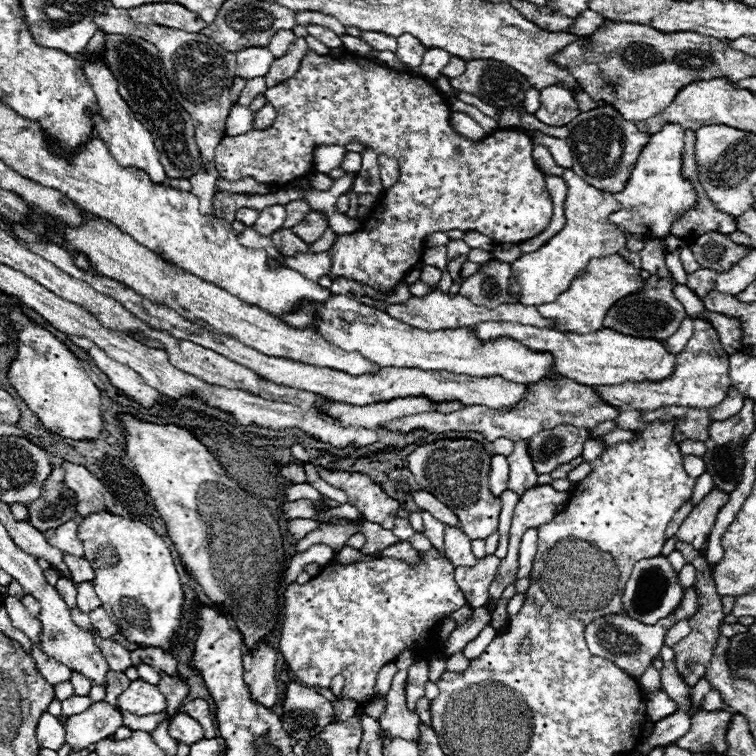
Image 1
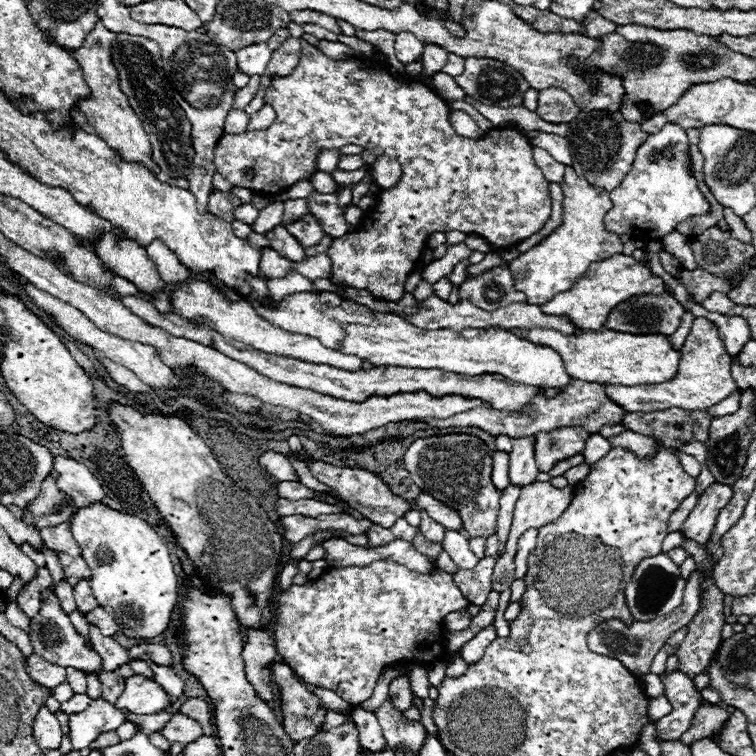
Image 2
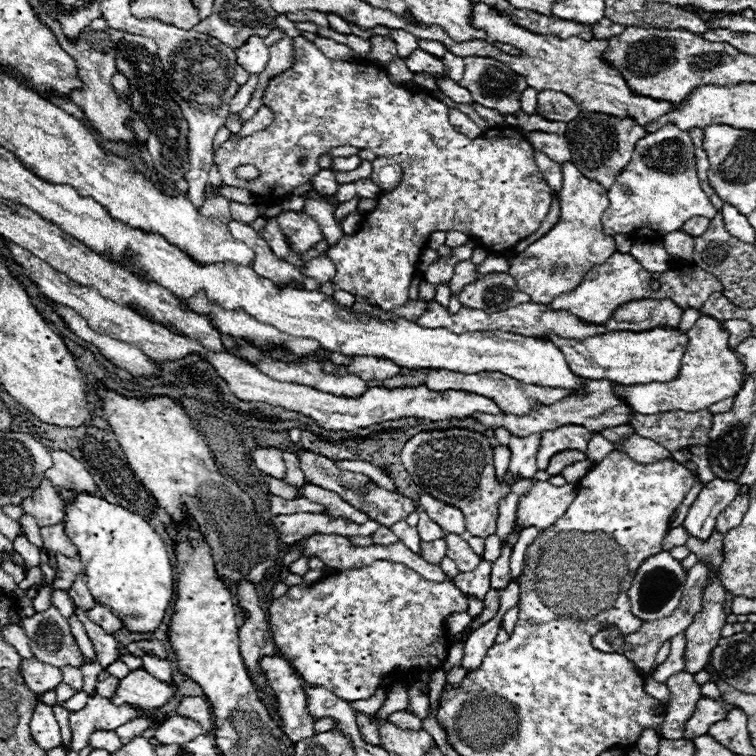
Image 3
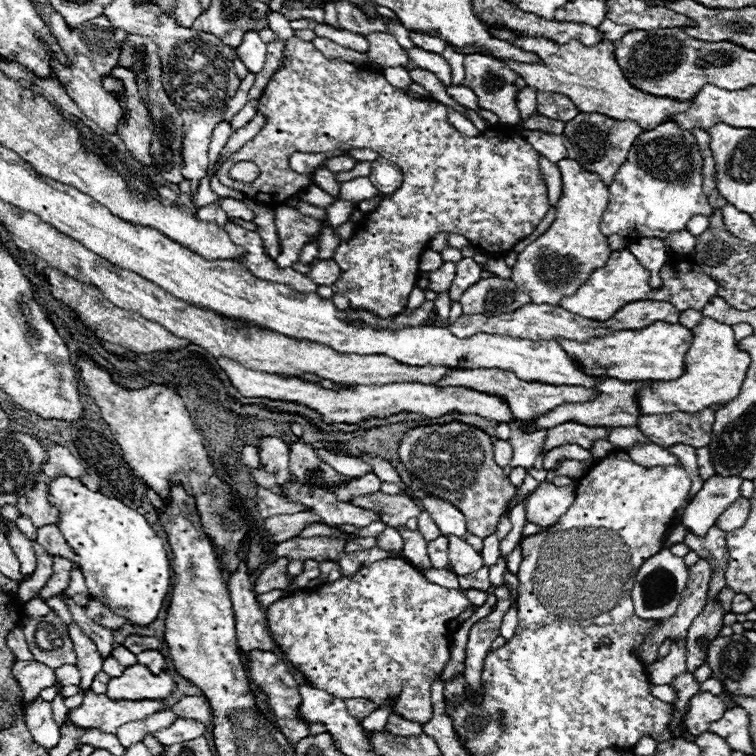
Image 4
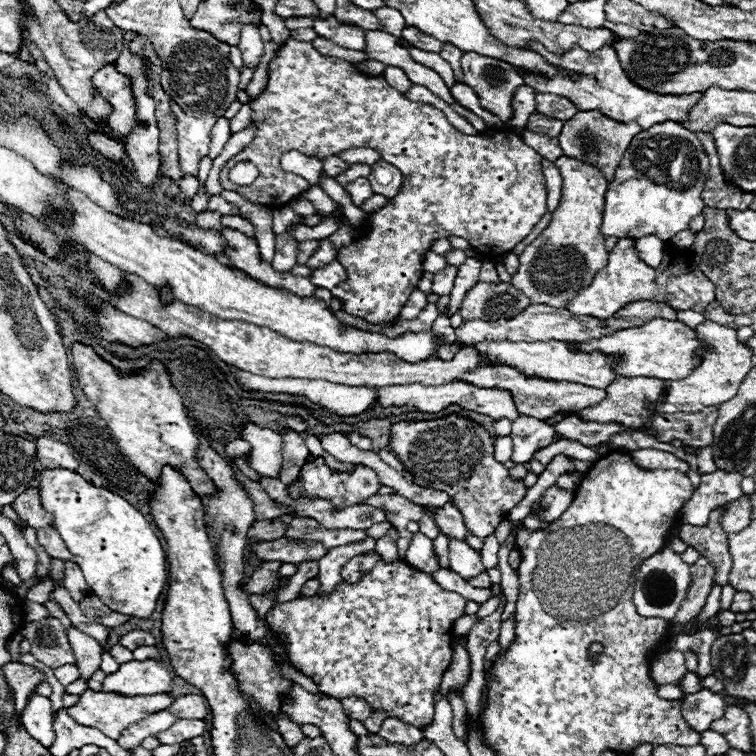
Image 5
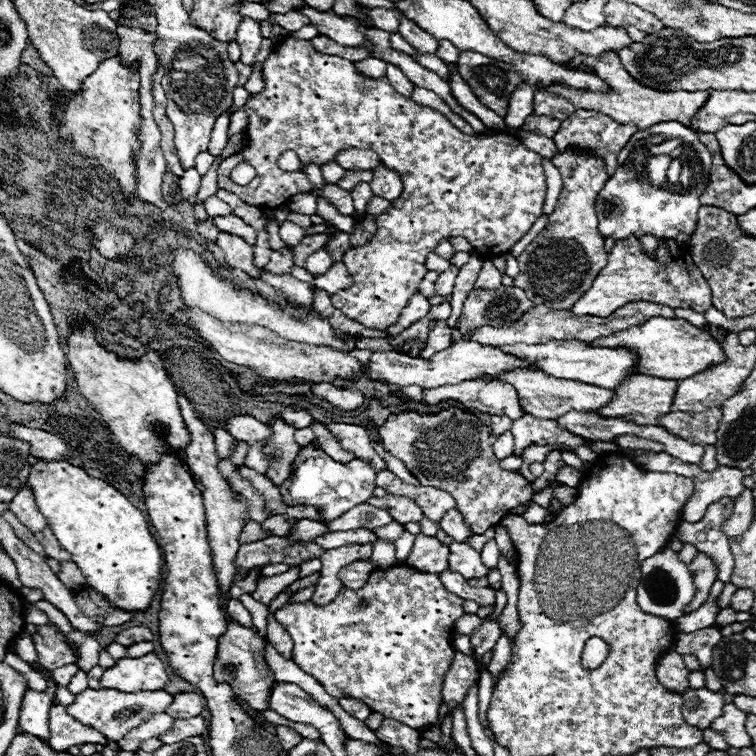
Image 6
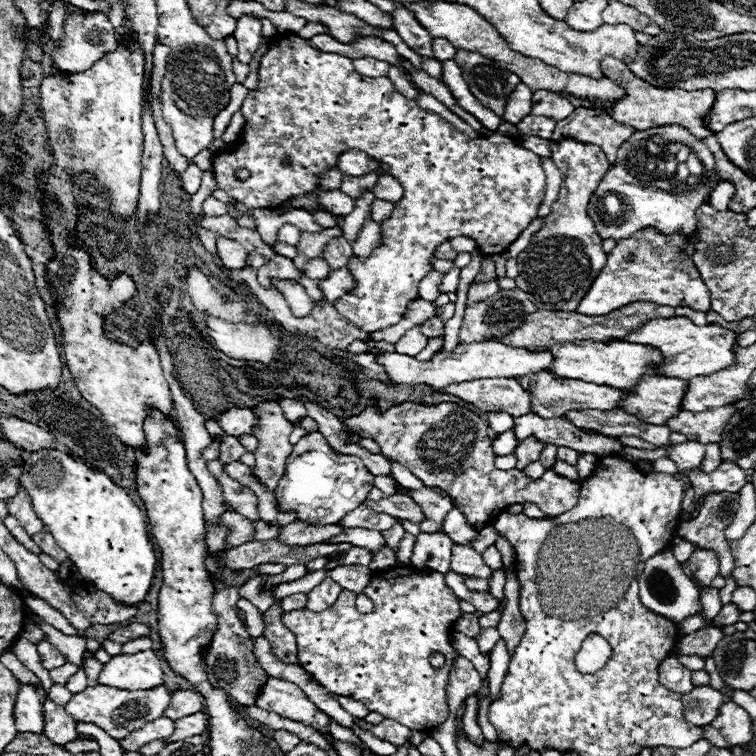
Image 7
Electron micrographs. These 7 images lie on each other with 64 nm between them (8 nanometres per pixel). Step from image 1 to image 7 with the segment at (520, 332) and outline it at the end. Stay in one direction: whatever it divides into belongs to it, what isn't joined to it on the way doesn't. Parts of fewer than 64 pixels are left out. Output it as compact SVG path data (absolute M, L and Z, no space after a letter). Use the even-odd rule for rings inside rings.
M674 316L674 318L650 320L638 332L632 332L626 340L628 342L656 346L666 358L666 362L662 366L662 374L664 376L692 380L696 376L708 376L708 374L714 374L714 372L724 370L728 366L734 366L736 364L736 356L734 356L732 348L736 344L736 338L738 338L736 332L732 332L728 328L722 328L718 324L696 326L686 316Z

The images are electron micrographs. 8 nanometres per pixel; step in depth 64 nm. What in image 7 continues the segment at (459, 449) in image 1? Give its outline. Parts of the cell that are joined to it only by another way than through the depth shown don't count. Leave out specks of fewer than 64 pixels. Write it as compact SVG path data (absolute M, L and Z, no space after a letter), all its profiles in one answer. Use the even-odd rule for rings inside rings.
M368 400L360 414L342 418L342 426L354 434L366 434L372 438L380 446L382 456L400 462L416 478L420 478L424 486L438 486L446 490L452 498L456 498L456 504L464 512L466 520L478 528L486 526L510 504L534 502L544 514L558 516L574 508L578 502L580 482L572 482L556 474L552 468L538 480L530 480L516 468L494 468L496 454L490 446L488 424L468 408L454 402L440 402L434 406L402 402L386 412L380 412L376 402Z

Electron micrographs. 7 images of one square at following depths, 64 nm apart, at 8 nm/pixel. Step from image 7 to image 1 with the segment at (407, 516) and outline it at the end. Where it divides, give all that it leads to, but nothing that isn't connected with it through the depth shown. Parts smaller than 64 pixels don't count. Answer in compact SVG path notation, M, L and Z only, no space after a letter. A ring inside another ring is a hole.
M316 466L316 472L330 486L344 490L348 494L348 504L356 506L366 520L388 530L394 526L396 512L401 508L400 502L386 494L370 476L360 472L352 474L342 470L326 470L322 466Z

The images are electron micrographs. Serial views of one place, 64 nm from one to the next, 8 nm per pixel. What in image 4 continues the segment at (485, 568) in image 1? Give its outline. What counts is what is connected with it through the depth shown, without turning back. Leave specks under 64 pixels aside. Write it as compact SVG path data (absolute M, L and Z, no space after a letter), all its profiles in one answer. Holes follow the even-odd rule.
M488 566L478 570L468 576L458 576L458 581L462 590L474 588L477 590L488 590L490 580L488 580Z

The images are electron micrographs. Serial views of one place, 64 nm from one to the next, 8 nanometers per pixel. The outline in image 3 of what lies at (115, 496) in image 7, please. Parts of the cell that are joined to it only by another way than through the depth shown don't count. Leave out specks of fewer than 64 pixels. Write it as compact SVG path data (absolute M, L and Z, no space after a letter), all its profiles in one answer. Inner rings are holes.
M86 492L68 496L64 512L64 532L78 548L94 600L108 606L130 632L156 630L174 594L172 564L164 540L142 516Z

